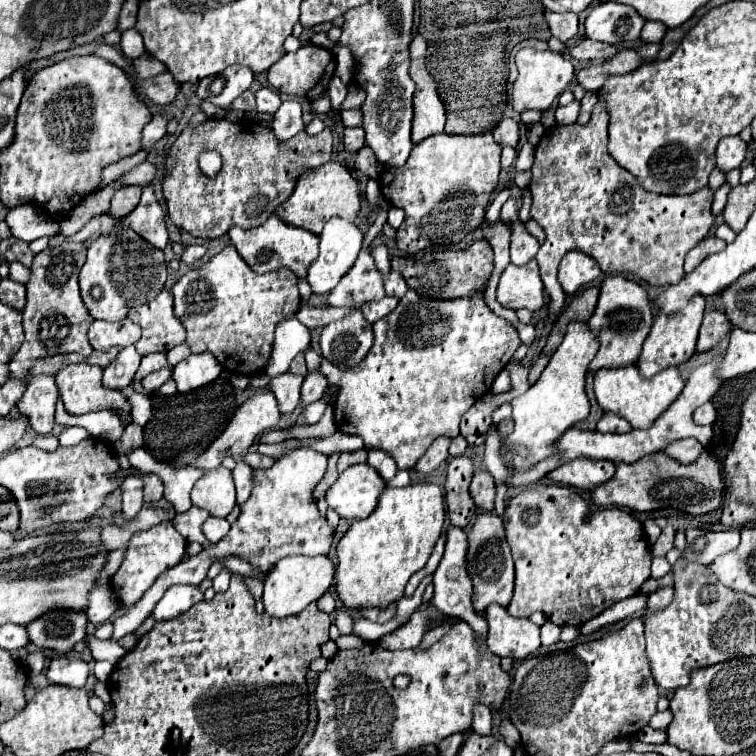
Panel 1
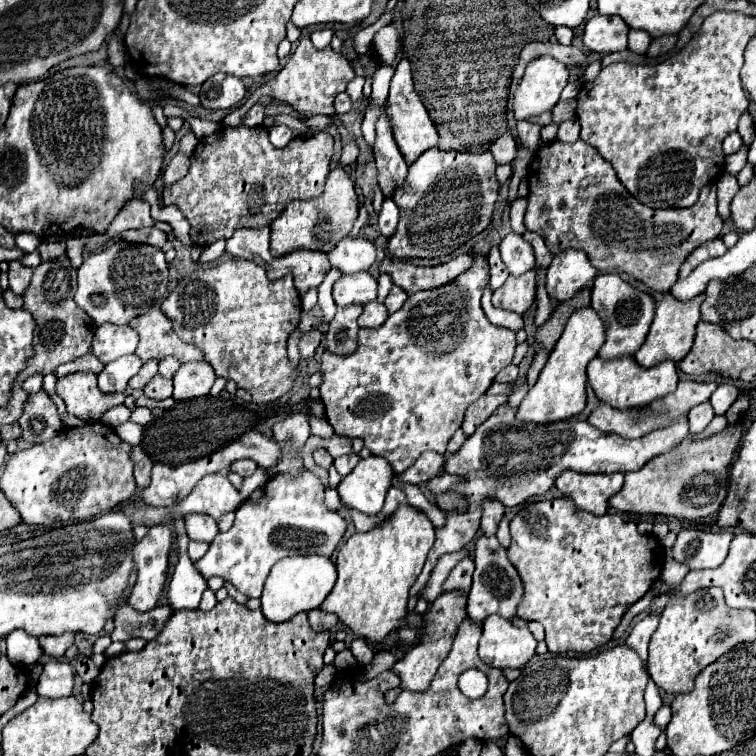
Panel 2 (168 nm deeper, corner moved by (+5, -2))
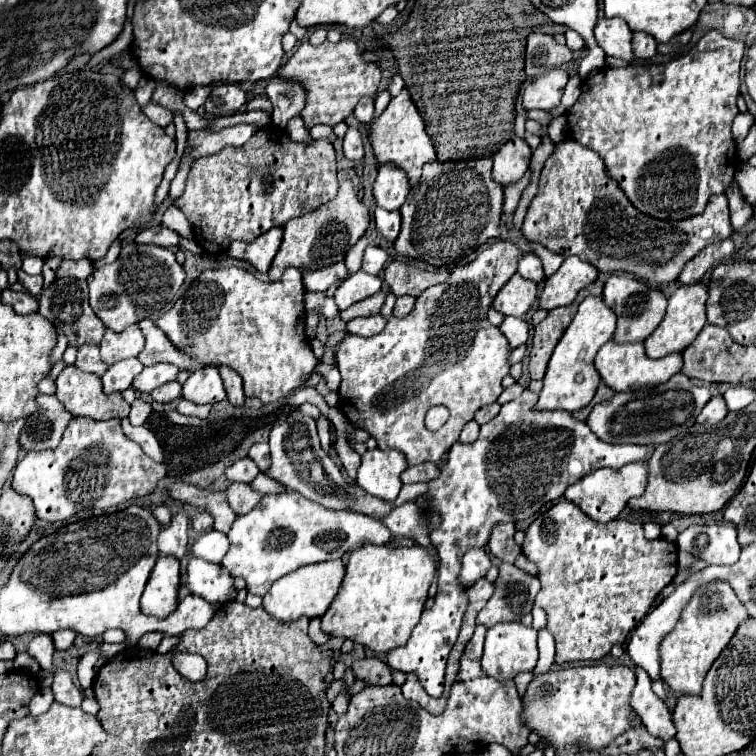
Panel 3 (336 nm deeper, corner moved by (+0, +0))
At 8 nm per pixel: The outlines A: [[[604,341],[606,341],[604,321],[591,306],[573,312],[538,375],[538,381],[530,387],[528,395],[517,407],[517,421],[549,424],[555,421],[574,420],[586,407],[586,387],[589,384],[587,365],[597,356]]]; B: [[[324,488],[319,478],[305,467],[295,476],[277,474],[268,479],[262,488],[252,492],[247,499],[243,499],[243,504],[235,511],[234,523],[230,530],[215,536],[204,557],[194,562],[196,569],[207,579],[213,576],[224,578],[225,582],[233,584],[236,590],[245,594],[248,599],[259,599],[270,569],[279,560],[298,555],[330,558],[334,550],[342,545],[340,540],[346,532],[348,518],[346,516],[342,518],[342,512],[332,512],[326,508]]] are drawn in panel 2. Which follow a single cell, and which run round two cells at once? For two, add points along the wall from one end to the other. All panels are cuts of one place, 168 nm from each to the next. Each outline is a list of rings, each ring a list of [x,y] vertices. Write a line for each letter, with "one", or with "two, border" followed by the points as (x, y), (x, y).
A: one
B: one

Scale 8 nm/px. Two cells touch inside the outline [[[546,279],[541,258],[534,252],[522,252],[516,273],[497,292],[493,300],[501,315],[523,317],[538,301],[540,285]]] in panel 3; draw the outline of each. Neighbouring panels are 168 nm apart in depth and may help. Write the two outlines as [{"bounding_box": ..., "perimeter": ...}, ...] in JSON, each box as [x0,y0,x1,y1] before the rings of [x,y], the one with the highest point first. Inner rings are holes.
[{"bounding_box":[516,252,546,285],"perimeter":[[[522,252],[517,262],[516,273],[539,285],[546,279],[541,258],[534,252]]]},{"bounding_box":[492,273,539,317],"perimeter":[[[515,273],[497,292],[492,305],[501,315],[523,317],[538,301],[539,290],[538,283]]]}]

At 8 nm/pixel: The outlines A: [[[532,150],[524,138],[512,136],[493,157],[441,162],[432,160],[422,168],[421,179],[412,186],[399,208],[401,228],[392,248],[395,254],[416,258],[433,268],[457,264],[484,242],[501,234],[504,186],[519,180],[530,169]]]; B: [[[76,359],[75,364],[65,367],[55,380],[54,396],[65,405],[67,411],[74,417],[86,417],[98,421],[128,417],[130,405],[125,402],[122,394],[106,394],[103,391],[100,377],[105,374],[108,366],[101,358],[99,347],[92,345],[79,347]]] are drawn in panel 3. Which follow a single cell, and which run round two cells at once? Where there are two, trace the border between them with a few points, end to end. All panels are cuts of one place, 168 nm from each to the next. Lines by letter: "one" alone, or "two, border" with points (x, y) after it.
A: two, border (492, 157), (491, 175), (503, 187)
B: two, border (73, 365), (82, 371), (91, 371), (100, 376)

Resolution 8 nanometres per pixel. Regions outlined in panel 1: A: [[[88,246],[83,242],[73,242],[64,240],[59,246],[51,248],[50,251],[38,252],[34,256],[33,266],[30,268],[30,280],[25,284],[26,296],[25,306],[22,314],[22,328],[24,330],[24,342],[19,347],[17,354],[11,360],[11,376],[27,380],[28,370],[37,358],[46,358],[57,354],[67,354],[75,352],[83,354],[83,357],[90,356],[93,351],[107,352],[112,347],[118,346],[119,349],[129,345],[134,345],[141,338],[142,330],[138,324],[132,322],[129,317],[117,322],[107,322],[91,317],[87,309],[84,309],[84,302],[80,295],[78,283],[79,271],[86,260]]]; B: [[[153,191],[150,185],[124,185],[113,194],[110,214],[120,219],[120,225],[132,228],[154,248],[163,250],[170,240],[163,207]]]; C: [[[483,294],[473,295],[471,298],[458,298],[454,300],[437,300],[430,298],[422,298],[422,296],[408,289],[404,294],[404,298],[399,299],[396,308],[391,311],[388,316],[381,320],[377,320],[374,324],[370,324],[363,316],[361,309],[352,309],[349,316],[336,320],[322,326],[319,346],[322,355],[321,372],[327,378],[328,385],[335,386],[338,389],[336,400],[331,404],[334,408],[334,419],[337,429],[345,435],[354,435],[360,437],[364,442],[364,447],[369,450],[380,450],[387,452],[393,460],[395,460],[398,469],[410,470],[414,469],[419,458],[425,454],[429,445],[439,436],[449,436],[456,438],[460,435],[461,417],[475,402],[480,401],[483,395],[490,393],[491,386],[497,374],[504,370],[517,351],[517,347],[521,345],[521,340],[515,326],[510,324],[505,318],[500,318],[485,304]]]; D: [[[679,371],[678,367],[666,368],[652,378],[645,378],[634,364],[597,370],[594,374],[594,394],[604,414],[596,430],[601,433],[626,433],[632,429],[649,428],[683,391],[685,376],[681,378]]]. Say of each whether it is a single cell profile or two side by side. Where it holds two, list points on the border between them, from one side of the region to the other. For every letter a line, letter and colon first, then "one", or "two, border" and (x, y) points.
A: two, border (94, 319), (87, 330), (88, 342), (94, 350)
B: two, border (142, 187), (140, 198), (135, 207), (120, 219)
C: two, border (372, 325), (372, 344), (355, 365), (341, 368), (335, 366), (326, 358), (322, 359)
D: two, border (604, 413), (610, 411), (624, 417), (632, 428)

